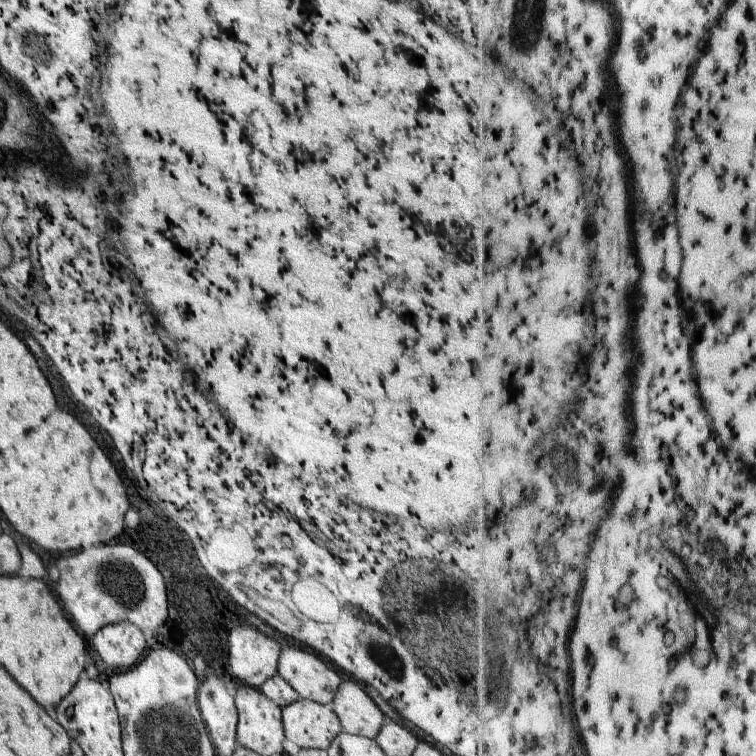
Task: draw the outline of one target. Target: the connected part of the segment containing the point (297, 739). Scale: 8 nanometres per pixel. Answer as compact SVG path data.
M299 699L282 708L281 720L285 738L300 749L327 750L343 731L330 705Z

